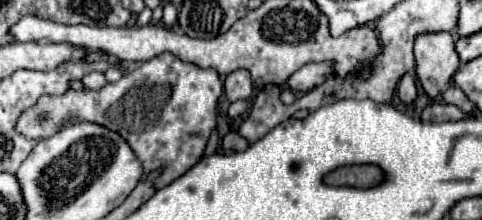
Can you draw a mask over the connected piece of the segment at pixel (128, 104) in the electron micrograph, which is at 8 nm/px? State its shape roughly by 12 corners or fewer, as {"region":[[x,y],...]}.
{"region":[[172,53],[100,91],[42,97],[16,129],[66,117],[118,131],[156,189],[216,127],[222,81]]}

